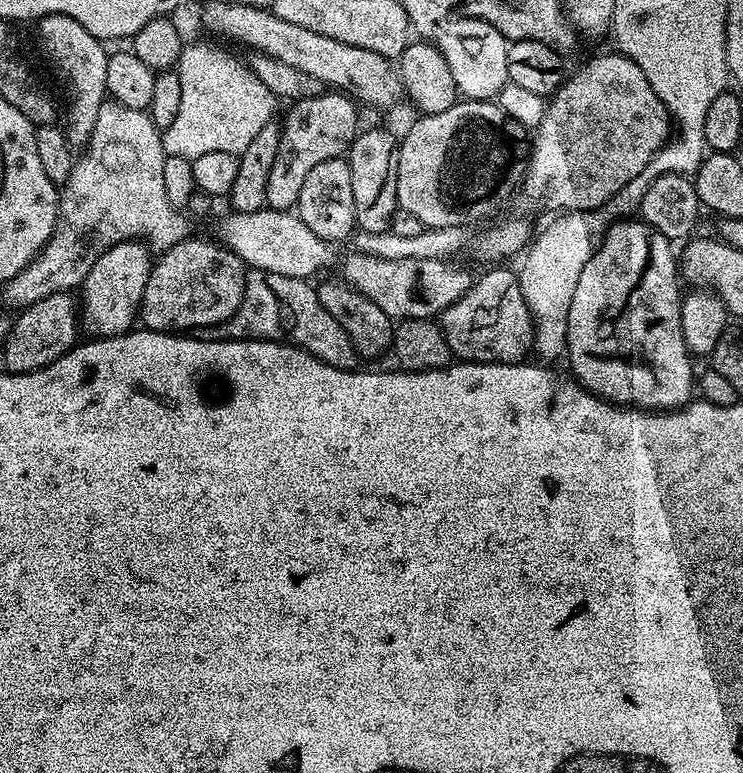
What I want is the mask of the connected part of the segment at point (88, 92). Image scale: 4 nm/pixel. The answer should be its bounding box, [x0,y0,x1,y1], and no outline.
[35,14,109,149]

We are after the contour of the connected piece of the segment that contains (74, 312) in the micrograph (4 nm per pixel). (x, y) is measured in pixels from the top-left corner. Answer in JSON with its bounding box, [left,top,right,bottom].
[4,292,82,372]

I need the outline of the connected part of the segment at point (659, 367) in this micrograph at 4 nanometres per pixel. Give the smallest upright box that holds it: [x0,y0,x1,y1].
[566,218,693,410]

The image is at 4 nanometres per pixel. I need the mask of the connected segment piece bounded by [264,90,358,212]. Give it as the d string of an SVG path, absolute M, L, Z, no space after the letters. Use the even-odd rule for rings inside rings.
M335 90L321 91L319 96L297 100L291 105L288 117L282 120L280 133L282 142L278 146L278 158L270 169L270 179L266 181L265 205L279 212L295 209L300 202L302 185L314 166L327 160L339 160L356 141L357 101L351 96Z

